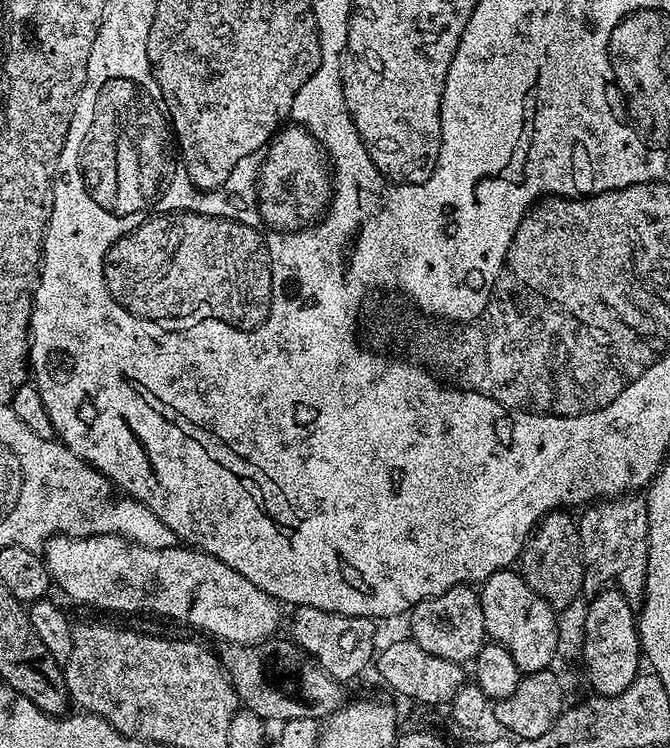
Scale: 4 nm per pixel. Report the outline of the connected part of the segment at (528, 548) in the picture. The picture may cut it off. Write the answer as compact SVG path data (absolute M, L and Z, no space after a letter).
M567 511L549 512L540 521L534 535L520 552L518 571L520 576L552 608L563 610L567 604L582 596L584 586L584 559L580 553L580 529Z

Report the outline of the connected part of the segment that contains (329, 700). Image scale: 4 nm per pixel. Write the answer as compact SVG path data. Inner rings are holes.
M280 639L263 640L260 644L219 645L220 665L230 678L241 705L266 722L294 718L323 721L333 716L346 703L345 685L335 680L313 656L307 656L291 639Z

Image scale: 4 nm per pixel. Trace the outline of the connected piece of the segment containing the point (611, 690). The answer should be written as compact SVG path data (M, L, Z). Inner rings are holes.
M611 586L591 597L584 612L584 672L598 696L622 694L642 672L640 629L633 601ZM641 664L641 668L640 668Z

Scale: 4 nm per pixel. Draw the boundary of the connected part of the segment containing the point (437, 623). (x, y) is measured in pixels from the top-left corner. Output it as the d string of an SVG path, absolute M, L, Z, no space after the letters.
M459 584L434 598L418 602L412 607L407 620L412 627L410 639L418 642L422 650L438 654L438 658L450 658L450 662L464 664L475 661L478 650L482 650L486 642L480 593L467 584Z

